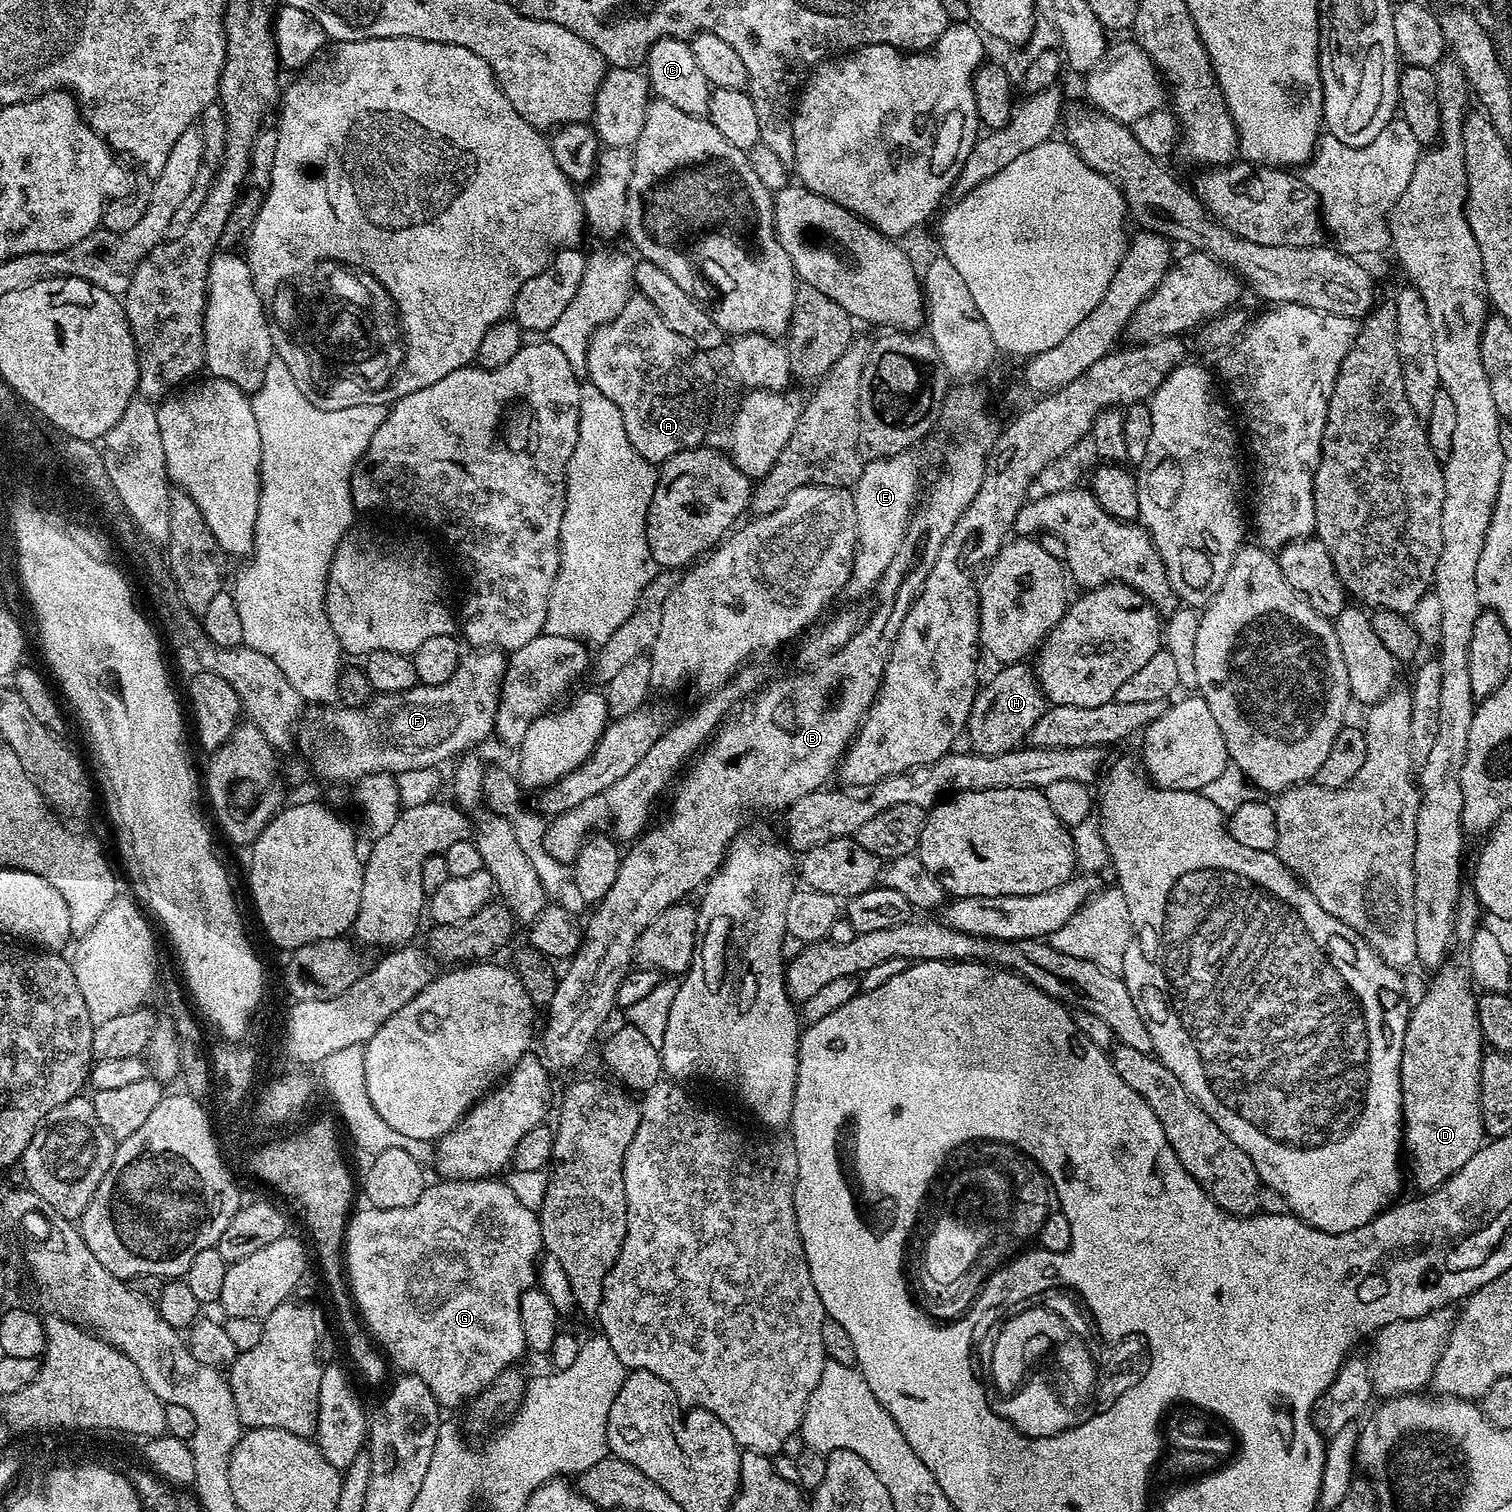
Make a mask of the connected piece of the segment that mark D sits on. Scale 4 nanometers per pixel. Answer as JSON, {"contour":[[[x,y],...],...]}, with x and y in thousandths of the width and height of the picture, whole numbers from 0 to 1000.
{"contour":[[[956,636],[946,644],[947,649],[942,659],[932,669],[930,687],[927,689],[926,720],[929,732],[928,759],[934,764],[934,775],[939,787],[953,786],[956,782],[983,755],[980,734],[979,733],[979,706],[983,698],[981,685],[978,679],[976,670],[977,654],[968,637]]]}

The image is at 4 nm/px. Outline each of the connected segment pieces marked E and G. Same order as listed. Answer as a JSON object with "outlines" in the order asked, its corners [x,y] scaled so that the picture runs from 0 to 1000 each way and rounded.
{"outlines":[[[[599,298],[593,302],[573,305],[570,311],[570,316],[567,316],[563,323],[565,340],[567,340],[567,356],[563,379],[558,386],[559,395],[566,397],[573,392],[576,392],[583,382],[586,374],[589,374],[591,366],[594,366],[594,361],[597,360],[601,345],[603,343],[609,327],[608,310],[603,301],[603,298]]],[[[331,779],[319,780],[295,780],[291,783],[284,782],[279,792],[274,798],[263,800],[253,800],[241,798],[241,800],[233,801],[229,815],[229,846],[231,850],[231,856],[242,876],[243,880],[247,884],[248,888],[255,895],[260,903],[265,904],[265,908],[276,910],[282,914],[284,922],[294,932],[302,931],[304,929],[309,929],[310,927],[320,921],[332,906],[343,903],[344,896],[348,894],[349,888],[345,880],[344,872],[344,859],[348,853],[353,851],[356,847],[356,834],[358,830],[358,816],[357,806],[353,800],[345,798],[340,792],[335,782]]]]}

